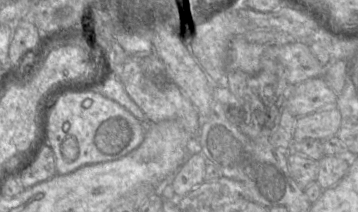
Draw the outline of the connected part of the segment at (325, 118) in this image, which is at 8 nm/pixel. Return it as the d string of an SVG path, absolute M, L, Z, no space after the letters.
M325 108L296 119L293 140L323 140L336 136L341 124L337 108Z

